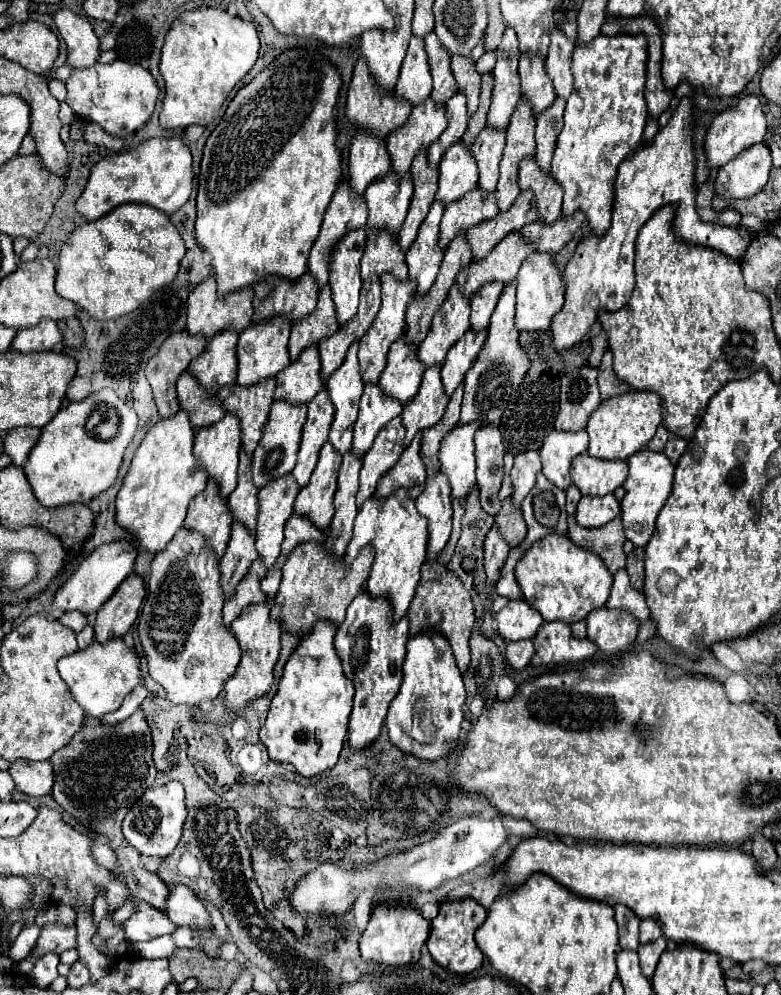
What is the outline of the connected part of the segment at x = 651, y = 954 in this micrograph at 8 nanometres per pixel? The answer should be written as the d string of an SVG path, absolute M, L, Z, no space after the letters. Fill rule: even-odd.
M659 937L657 941L653 943L647 943L647 945L639 945L639 959L641 959L641 971L647 979L651 979L657 963L659 963L659 957L663 955L663 951L667 949L667 939L665 937Z

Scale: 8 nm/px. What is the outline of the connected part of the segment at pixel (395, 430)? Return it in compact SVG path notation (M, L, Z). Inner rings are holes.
M401 419L389 421L377 435L373 447L363 457L361 477L359 477L359 491L357 491L357 509L375 493L375 487L379 479L393 469L393 463L401 457L403 451L403 437L405 429L401 425Z

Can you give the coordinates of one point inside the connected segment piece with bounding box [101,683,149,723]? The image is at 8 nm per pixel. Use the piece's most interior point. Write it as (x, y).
(132, 701)

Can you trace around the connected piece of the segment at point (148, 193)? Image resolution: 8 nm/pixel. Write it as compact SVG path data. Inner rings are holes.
M147 139L131 151L113 153L95 163L75 209L87 221L101 219L125 203L145 203L171 215L187 203L191 189L193 171L189 147L181 139Z

